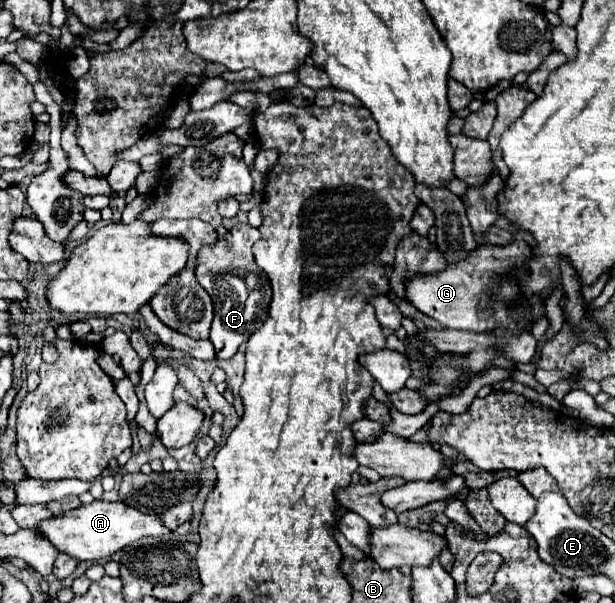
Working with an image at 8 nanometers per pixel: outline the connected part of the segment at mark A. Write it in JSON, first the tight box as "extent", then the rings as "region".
{"extent":[36,501,168,561],"region":[[[92,501],[88,505],[80,505],[72,511],[66,511],[62,515],[50,517],[42,523],[38,523],[36,529],[40,535],[44,535],[60,553],[66,553],[74,557],[76,561],[100,561],[104,557],[110,557],[112,553],[120,551],[122,547],[130,545],[132,541],[140,537],[158,537],[162,533],[168,533],[168,529],[160,523],[156,515],[140,513],[124,503],[108,503],[108,501]]]}

